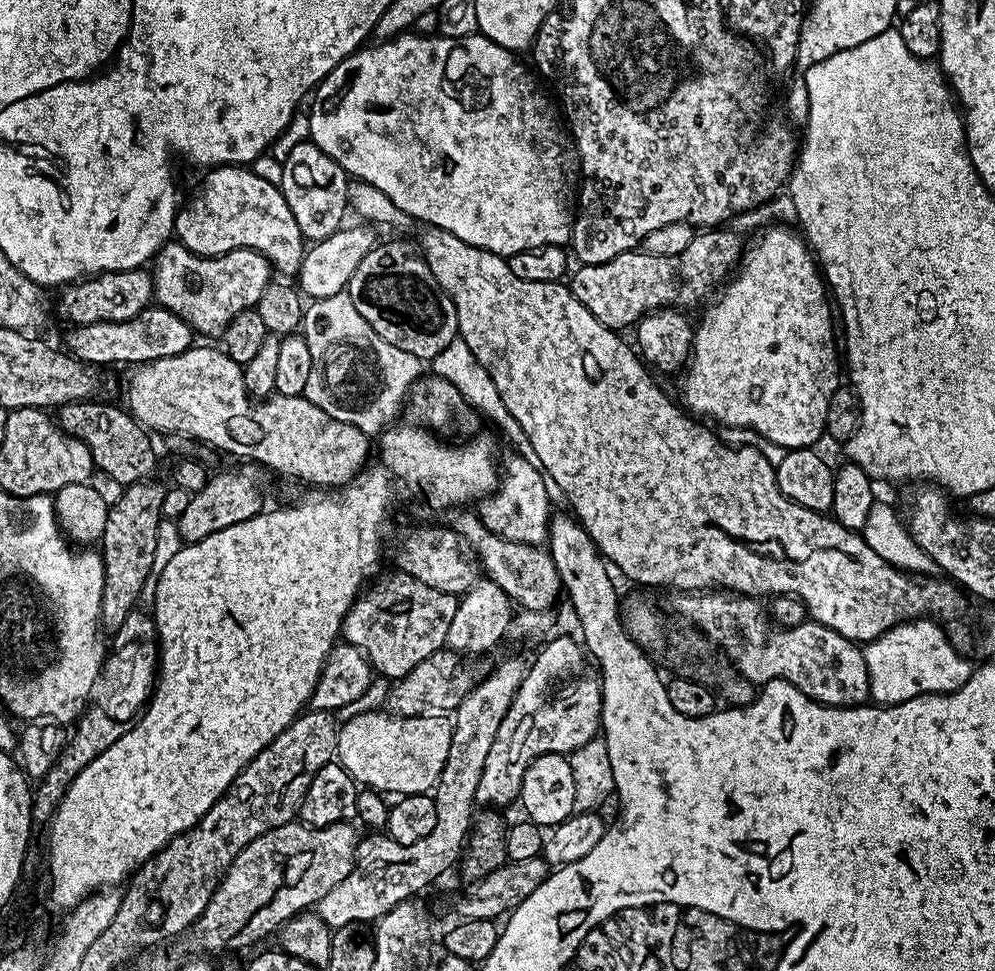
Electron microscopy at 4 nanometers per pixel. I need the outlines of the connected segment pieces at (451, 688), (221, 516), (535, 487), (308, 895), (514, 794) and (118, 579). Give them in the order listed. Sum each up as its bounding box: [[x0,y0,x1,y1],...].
[[387,650,478,716],[178,462,269,544],[478,454,550,545],[190,822,358,952],[477,636,601,810],[98,481,166,634]]

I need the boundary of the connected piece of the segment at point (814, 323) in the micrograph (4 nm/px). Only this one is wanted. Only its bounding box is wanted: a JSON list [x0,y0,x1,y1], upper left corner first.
[679,228,842,450]

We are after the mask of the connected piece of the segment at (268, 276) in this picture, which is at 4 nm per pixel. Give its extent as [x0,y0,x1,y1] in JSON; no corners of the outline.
[152,242,274,337]

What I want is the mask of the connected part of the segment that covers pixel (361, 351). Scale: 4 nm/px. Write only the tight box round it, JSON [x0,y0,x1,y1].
[302,290,422,438]

